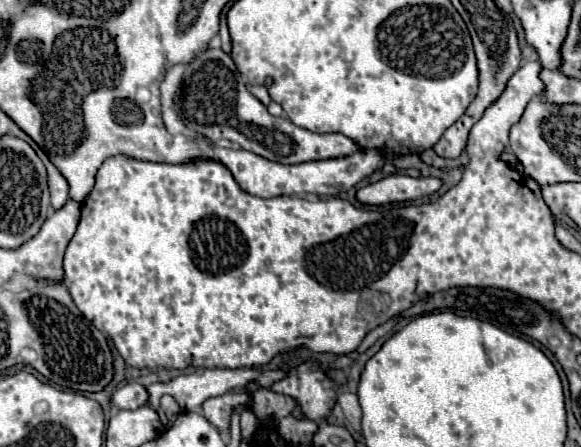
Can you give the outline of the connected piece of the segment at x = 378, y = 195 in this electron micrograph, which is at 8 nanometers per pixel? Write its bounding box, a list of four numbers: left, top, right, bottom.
[357,174,441,206]

